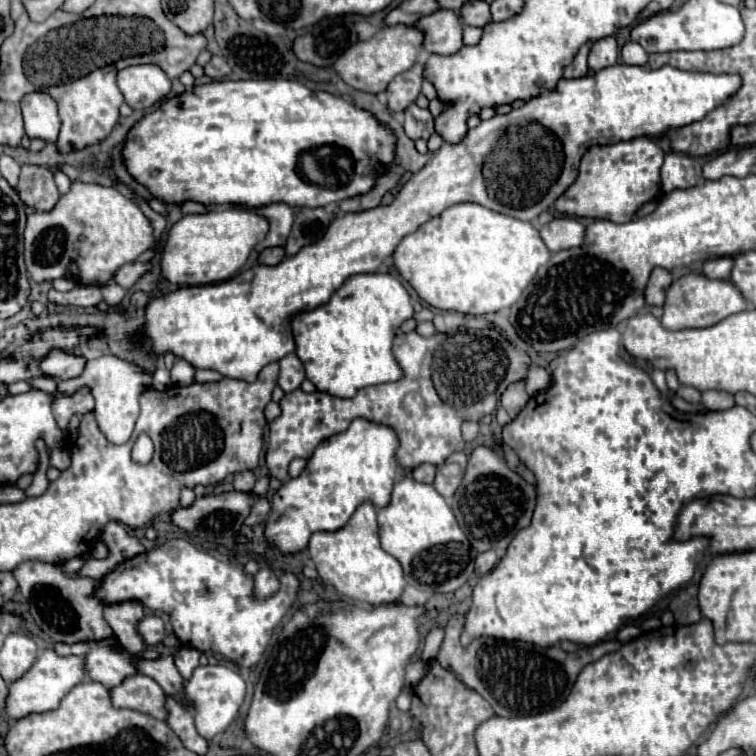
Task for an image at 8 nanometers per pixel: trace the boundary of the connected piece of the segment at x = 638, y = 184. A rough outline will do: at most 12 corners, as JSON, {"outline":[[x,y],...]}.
{"outline":[[650,138],[592,146],[556,200],[566,216],[630,222],[660,192]]}

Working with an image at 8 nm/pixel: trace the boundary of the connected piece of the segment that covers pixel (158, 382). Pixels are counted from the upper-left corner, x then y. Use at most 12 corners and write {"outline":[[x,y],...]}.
{"outline":[[166,368],[154,372],[156,390],[170,386],[170,372]]}

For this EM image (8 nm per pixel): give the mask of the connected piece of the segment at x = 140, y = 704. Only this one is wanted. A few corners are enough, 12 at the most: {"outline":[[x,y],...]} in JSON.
{"outline":[[144,674],[112,688],[112,704],[166,720],[166,694]]}

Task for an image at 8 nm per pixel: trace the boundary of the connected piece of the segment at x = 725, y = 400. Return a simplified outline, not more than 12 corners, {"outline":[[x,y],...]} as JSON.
{"outline":[[702,392],[708,410],[728,410],[734,406],[730,392]]}

